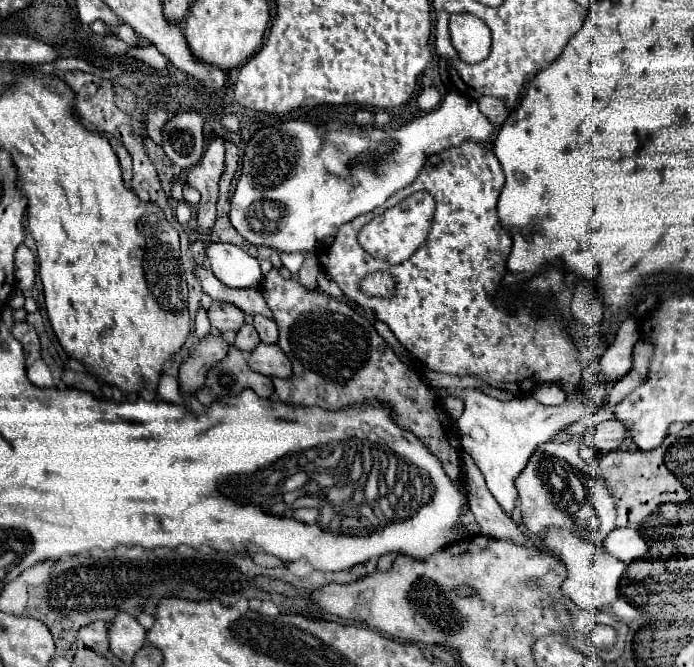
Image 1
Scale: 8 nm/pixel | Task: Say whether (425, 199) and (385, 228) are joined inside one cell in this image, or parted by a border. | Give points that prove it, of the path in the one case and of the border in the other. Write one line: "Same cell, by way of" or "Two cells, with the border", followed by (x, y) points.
Same cell, by way of (408, 220)

